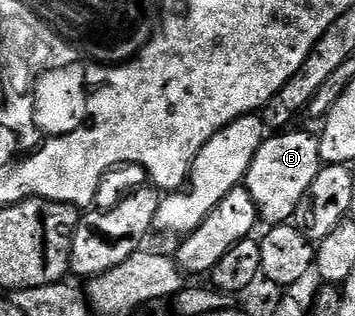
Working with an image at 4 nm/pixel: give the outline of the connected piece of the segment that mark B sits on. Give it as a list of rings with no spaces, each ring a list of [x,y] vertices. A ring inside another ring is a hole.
[[[287,128],[267,136],[260,144],[256,156],[252,156],[252,164],[246,173],[246,191],[256,204],[259,219],[266,222],[267,227],[281,226],[293,219],[297,205],[324,167],[320,156],[319,135],[294,129]]]

